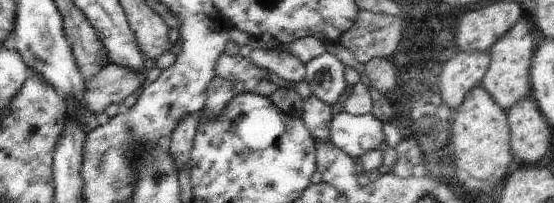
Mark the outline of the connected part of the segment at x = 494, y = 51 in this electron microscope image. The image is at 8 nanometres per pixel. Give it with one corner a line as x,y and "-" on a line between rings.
519,20
487,52
491,62
489,62
489,68
487,68
485,76
483,76
483,80
479,82
479,86
485,88
485,92
505,112
511,106
515,106
517,102
521,102
525,96
531,94
531,82
529,82
529,66
531,66
531,58
533,58
533,36
531,36
531,30
533,28
529,28
525,20

